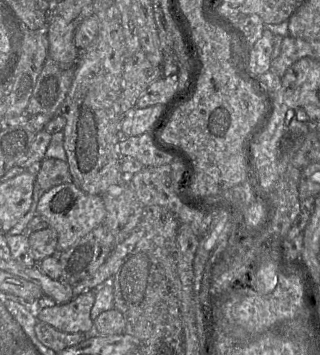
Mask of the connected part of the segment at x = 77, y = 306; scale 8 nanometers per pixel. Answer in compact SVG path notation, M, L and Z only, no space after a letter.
M96 290L86 291L75 296L66 304L46 301L34 304L35 315L39 321L49 324L65 333L88 333L94 321L91 310L95 302Z

